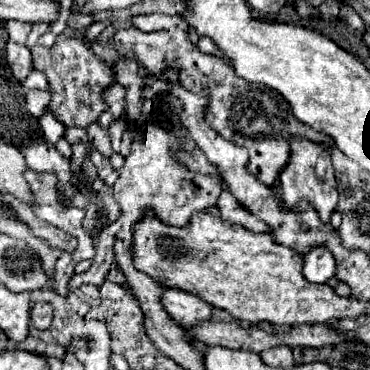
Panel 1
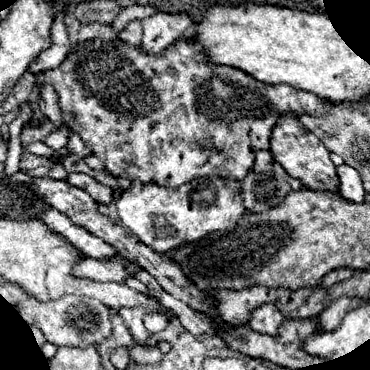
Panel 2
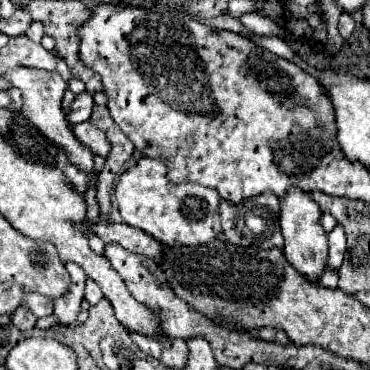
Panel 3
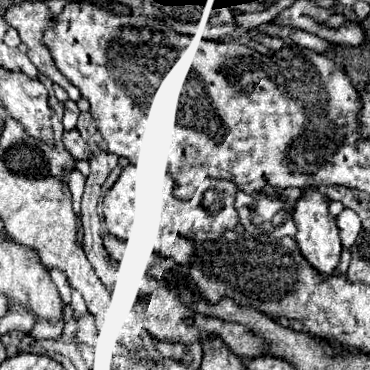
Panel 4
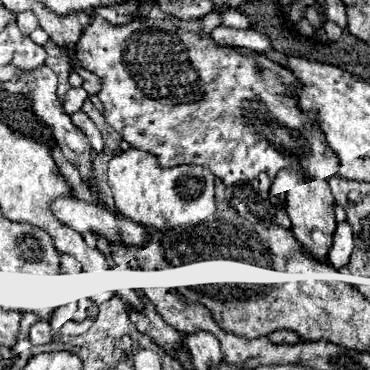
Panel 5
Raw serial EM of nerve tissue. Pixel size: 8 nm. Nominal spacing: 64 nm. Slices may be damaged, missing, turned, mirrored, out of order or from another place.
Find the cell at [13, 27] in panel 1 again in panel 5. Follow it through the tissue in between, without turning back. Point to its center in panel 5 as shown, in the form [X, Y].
[27, 21]

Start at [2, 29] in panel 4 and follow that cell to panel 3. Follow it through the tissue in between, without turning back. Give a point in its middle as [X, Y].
[19, 22]

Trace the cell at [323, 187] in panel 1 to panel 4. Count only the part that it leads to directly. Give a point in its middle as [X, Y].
[317, 237]

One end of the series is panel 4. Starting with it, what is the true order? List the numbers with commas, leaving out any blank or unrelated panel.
4, 3, 5, 2, 1

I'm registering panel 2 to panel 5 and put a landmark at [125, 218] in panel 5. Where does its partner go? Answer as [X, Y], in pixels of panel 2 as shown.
[153, 251]

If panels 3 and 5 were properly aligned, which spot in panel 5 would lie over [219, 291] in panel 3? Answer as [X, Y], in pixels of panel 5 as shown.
[227, 294]

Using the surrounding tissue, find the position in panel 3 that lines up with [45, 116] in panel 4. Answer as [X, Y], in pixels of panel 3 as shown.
[54, 105]

